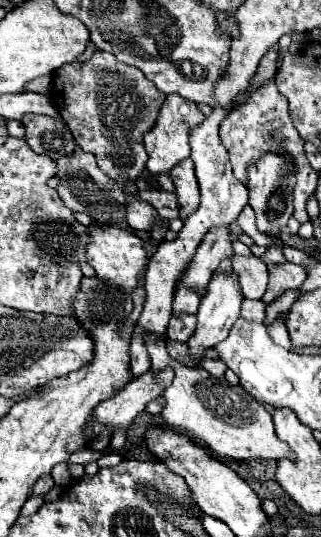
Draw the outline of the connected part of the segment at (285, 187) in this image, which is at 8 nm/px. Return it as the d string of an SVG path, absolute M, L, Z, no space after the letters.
M265 154L261 156L259 160L251 162L247 166L247 190L249 190L249 204L251 208L255 210L255 216L257 216L257 228L269 236L273 236L277 240L275 246L269 246L263 262L267 264L281 264L285 262L285 256L281 254L281 238L277 236L277 232L281 228L287 226L287 220L291 218L293 214L293 188L295 188L295 162L291 158L285 158L285 156L279 156L279 154Z

